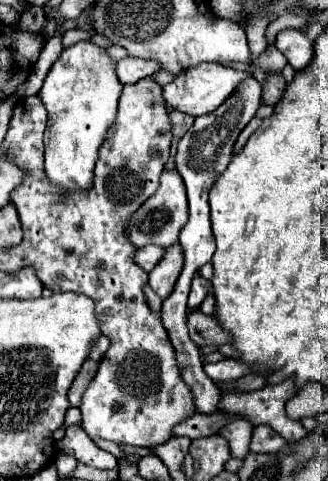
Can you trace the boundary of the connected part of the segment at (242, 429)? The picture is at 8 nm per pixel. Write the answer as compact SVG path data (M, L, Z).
M235 419L227 427L223 427L219 433L229 441L231 457L245 459L245 455L249 453L249 441L251 441L253 425L247 419Z

